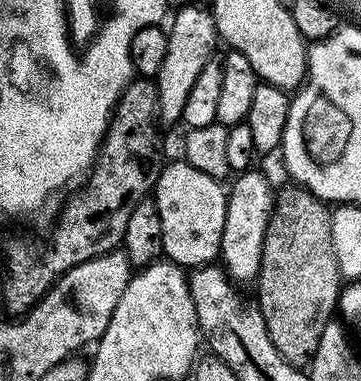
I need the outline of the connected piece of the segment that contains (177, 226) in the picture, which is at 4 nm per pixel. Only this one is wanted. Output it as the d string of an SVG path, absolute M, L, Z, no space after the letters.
M178 158L175 164L167 163L152 186L152 199L160 210L162 251L165 259L186 270L210 266L222 255L222 235L226 217L227 189L196 166Z

